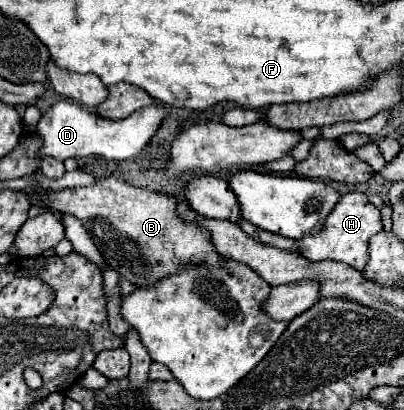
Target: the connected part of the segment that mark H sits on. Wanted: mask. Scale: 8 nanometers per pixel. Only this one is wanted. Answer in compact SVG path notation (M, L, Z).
M350 192L340 198L340 202L334 206L334 212L330 212L320 232L304 236L304 240L298 240L298 252L302 252L302 256L312 262L336 260L350 264L356 270L364 270L364 266L368 264L368 240L380 230L382 220L378 208L372 206L362 192Z

